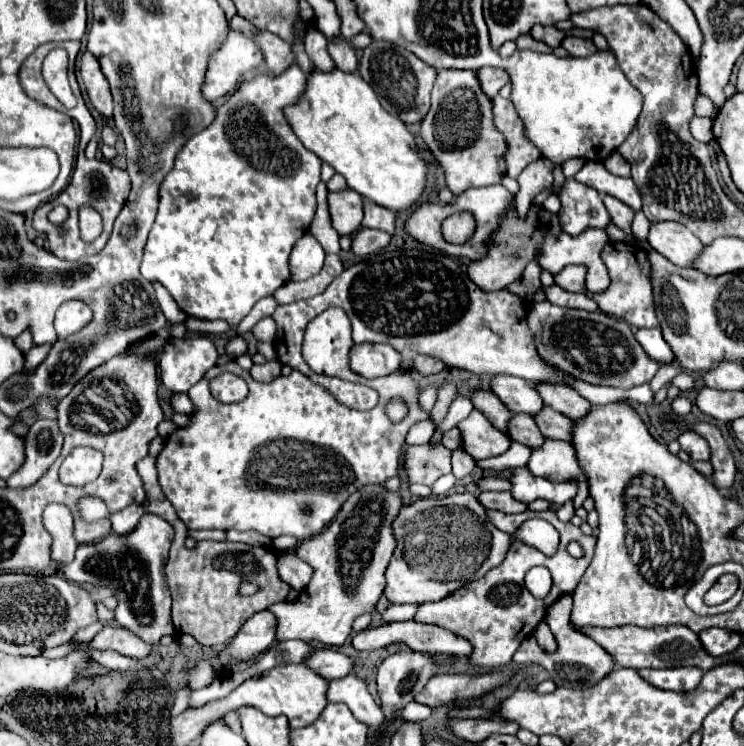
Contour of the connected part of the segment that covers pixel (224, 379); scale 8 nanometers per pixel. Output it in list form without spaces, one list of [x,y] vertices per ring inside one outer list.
[[[220,374],[214,378],[214,398],[222,400],[222,402],[238,402],[242,400],[242,396],[248,394],[248,388],[242,380],[242,390],[234,390],[236,388],[236,378],[232,374]]]

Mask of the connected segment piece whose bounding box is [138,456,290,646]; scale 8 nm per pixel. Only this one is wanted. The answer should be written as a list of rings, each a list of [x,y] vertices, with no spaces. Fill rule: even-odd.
[[[148,456],[146,460],[138,462],[138,472],[146,490],[146,512],[170,520],[170,524],[174,524],[176,528],[176,538],[172,542],[170,558],[166,564],[166,578],[172,592],[172,620],[178,632],[194,636],[194,640],[202,646],[218,646],[228,642],[252,614],[286,600],[290,586],[280,580],[276,570],[278,558],[270,548],[258,548],[226,540],[202,540],[196,544],[196,548],[188,550],[184,546],[184,526],[176,518],[174,506],[160,490],[156,460]],[[242,582],[256,584],[258,592],[252,596],[242,596],[238,592]]]

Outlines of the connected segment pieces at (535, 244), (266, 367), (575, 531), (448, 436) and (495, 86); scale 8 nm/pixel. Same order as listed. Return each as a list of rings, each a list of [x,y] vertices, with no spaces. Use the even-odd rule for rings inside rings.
[[[532,204],[524,220],[518,216],[516,210],[514,212],[508,210],[508,214],[504,214],[504,218],[500,220],[500,226],[494,230],[494,234],[488,240],[486,256],[476,262],[470,262],[468,266],[470,280],[484,292],[494,292],[518,280],[530,260],[538,260],[538,264],[552,274],[558,274],[568,264],[584,264],[588,266],[587,290],[604,292],[610,286],[610,276],[604,262],[600,260],[602,248],[610,242],[606,230],[586,228],[586,232],[580,232],[578,236],[570,236],[560,228],[560,224],[556,224],[556,218],[550,218],[548,222],[544,222],[542,214],[546,214],[546,210],[540,204]]]
[[[274,360],[274,362],[266,362],[262,366],[252,366],[250,374],[258,382],[272,382],[276,376],[280,376],[280,368],[282,368],[282,364],[278,360]]]
[[[488,510],[488,518],[506,534],[510,534],[512,542],[508,548],[508,554],[504,558],[504,562],[496,568],[492,568],[490,572],[486,572],[484,578],[470,582],[466,586],[462,586],[462,590],[438,600],[438,602],[426,602],[418,606],[418,614],[414,620],[422,620],[426,624],[438,624],[458,636],[466,636],[466,640],[470,640],[474,644],[474,652],[470,656],[474,666],[484,666],[484,668],[500,668],[512,662],[514,652],[518,650],[518,646],[522,644],[522,640],[530,638],[536,630],[536,626],[544,620],[546,610],[566,592],[572,592],[578,584],[578,580],[582,578],[582,574],[586,572],[592,556],[594,556],[594,546],[596,546],[596,538],[594,536],[586,536],[580,532],[578,526],[570,524],[570,522],[560,522],[554,510],[546,510],[546,512],[522,512],[522,514],[504,514],[498,510]],[[528,518],[542,518],[546,522],[550,522],[558,532],[560,532],[560,546],[556,550],[556,554],[546,556],[540,550],[536,550],[530,544],[524,544],[522,540],[518,540],[514,534],[516,530],[522,526],[522,522],[526,522]],[[578,540],[584,548],[584,558],[576,560],[566,552],[566,544]],[[534,566],[546,566],[552,572],[552,590],[546,594],[546,598],[534,598],[528,588],[524,586],[524,576],[530,568]]]
[[[452,428],[452,430],[448,430],[448,432],[444,432],[444,438],[442,438],[442,444],[448,448],[448,450],[456,450],[456,448],[460,448],[460,444],[462,444],[462,438],[460,438],[460,432],[456,430],[456,428]]]
[[[492,66],[480,68],[480,70],[478,70],[478,78],[480,78],[482,90],[484,90],[490,98],[494,98],[494,96],[500,92],[500,88],[510,82],[510,76],[508,76],[506,70],[502,70],[502,68],[492,68]]]

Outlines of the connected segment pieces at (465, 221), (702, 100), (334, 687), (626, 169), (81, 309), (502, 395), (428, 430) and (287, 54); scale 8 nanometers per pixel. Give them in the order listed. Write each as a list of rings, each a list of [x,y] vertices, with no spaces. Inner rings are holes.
[[[468,212],[451,215],[442,223],[442,234],[450,243],[464,243],[470,239],[476,228],[474,217]]]
[[[699,93],[694,104],[695,115],[699,117],[713,118],[715,116],[715,106],[709,98]]]
[[[356,676],[332,680],[328,688],[328,702],[344,702],[368,728],[378,728],[384,722],[380,706],[372,700],[366,684]]]
[[[614,152],[614,154],[604,162],[604,166],[606,166],[606,170],[612,172],[614,176],[630,176],[630,164],[628,164],[618,152]]]
[[[68,300],[64,302],[58,312],[56,312],[56,332],[58,332],[58,340],[64,340],[68,336],[72,336],[74,332],[80,332],[86,324],[92,322],[92,310],[88,304],[80,302],[80,300]]]
[[[494,376],[492,392],[514,414],[536,416],[544,406],[534,384],[526,384],[526,380],[518,380],[514,376]]]
[[[426,420],[426,422],[418,422],[410,428],[408,436],[406,436],[406,444],[408,446],[420,446],[420,444],[428,444],[430,436],[434,434],[434,422]]]
[[[258,32],[256,42],[260,44],[262,54],[264,54],[264,62],[274,72],[274,76],[280,76],[282,72],[286,72],[294,64],[296,58],[294,58],[292,46],[286,44],[284,40],[280,40],[278,36],[274,36],[270,32]]]

